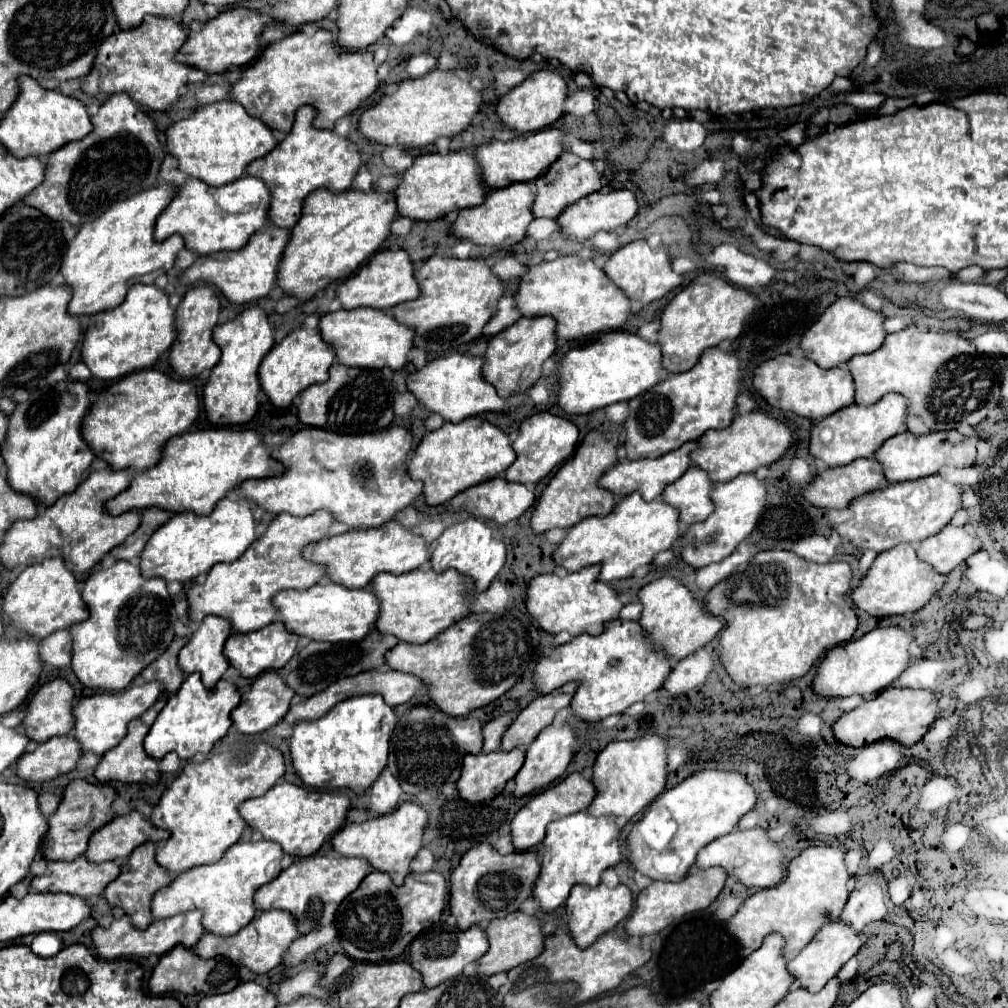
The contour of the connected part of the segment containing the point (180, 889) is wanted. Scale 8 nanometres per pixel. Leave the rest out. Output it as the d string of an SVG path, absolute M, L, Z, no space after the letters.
M248 841L234 843L228 847L224 857L212 865L192 867L186 873L180 873L172 879L168 887L162 887L152 897L152 917L164 919L178 913L186 913L192 909L202 911L202 925L208 933L216 935L234 935L242 927L246 927L254 915L254 893L268 881L276 879L282 867L270 867L282 859L282 847L272 841Z

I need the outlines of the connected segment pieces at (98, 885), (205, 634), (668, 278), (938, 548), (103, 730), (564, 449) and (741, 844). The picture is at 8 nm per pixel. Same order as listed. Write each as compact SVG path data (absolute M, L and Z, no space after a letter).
M80 855L74 861L50 861L46 865L46 873L34 877L30 885L36 891L60 889L70 895L92 897L102 895L106 885L112 883L118 875L120 875L118 861L90 863L84 855Z
M208 615L194 631L192 639L182 647L178 665L184 673L200 673L204 687L214 687L228 669L228 661L222 653L230 635L230 623L222 617Z
M632 241L624 245L614 255L610 255L610 259L604 263L602 269L614 281L614 285L624 291L624 295L630 301L638 301L642 305L648 305L650 301L664 297L670 289L680 287L682 283L682 275L674 273L670 267L670 257L666 247L660 247L654 251L646 241Z
M948 525L940 533L920 541L916 553L920 561L934 567L934 571L946 575L954 567L966 561L968 555L976 553L978 545L972 535L968 535L962 527Z
M152 681L142 685L130 685L118 693L96 693L96 695L80 699L72 709L72 715L74 715L72 735L80 743L82 753L104 755L108 749L116 747L124 739L128 723L140 717L146 709L150 709L160 693L162 693L160 683Z
M536 413L522 421L518 429L518 439L512 443L516 453L516 461L506 469L504 479L520 481L520 483L538 483L546 475L552 473L554 467L562 465L576 449L578 443L578 427L562 417L552 413Z
M758 827L746 831L732 831L716 839L716 843L708 843L708 847L704 847L704 851L700 851L700 855L696 857L696 867L706 869L714 865L722 867L728 875L734 875L744 887L756 887L756 889L766 889L780 883L780 879L786 873L780 845L770 841L766 831Z

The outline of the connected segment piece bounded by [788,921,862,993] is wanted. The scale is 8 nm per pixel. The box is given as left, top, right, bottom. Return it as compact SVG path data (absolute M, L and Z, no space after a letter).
M828 923L822 927L822 931L816 933L816 937L788 963L788 971L794 977L796 983L800 983L802 989L810 993L818 993L838 971L840 967L856 955L856 951L862 947L862 937L852 931L852 927L846 927L842 923Z

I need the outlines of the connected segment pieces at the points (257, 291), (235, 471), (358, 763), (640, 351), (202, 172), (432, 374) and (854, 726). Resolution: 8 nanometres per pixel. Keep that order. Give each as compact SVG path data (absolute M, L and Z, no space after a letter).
M266 225L264 229L256 231L256 235L252 235L252 239L248 239L248 243L242 249L220 251L214 255L198 257L192 267L182 271L180 283L182 285L194 285L194 283L206 281L206 283L212 283L214 287L218 287L220 293L232 303L258 301L258 299L266 297L268 291L276 283L276 267L280 263L280 257L284 253L288 239L290 239L288 229Z
M206 429L196 433L176 435L164 445L160 463L132 477L126 491L112 497L106 505L108 515L122 515L126 511L144 511L148 507L158 507L172 513L192 511L196 515L210 515L214 505L246 479L274 477L282 473L282 465L274 461L252 431L226 431L226 429Z
M358 695L340 701L322 719L294 725L290 757L296 775L304 785L316 789L352 789L364 793L386 769L388 741L396 725L392 707L380 695Z
M608 331L598 335L596 341L570 349L556 363L558 377L558 405L570 415L590 413L602 409L606 405L628 401L666 377L666 369L662 367L662 351L656 343L648 343L638 335L628 331Z
M230 99L196 107L190 117L180 119L166 129L166 147L168 153L178 159L178 169L212 187L232 183L246 175L248 163L270 153L276 143L270 127L260 119L250 117L240 103Z
M452 353L438 357L424 365L422 369L406 377L408 391L430 411L438 413L446 421L462 421L484 411L508 411L512 399L502 399L490 383L482 377L482 357L468 357L462 353Z
M888 687L880 695L870 701L864 701L856 709L842 713L834 725L832 733L836 741L848 747L862 747L880 739L890 739L902 743L906 747L918 743L924 733L928 731L930 723L936 719L938 701L934 699L932 691L928 689L902 689L902 687Z

